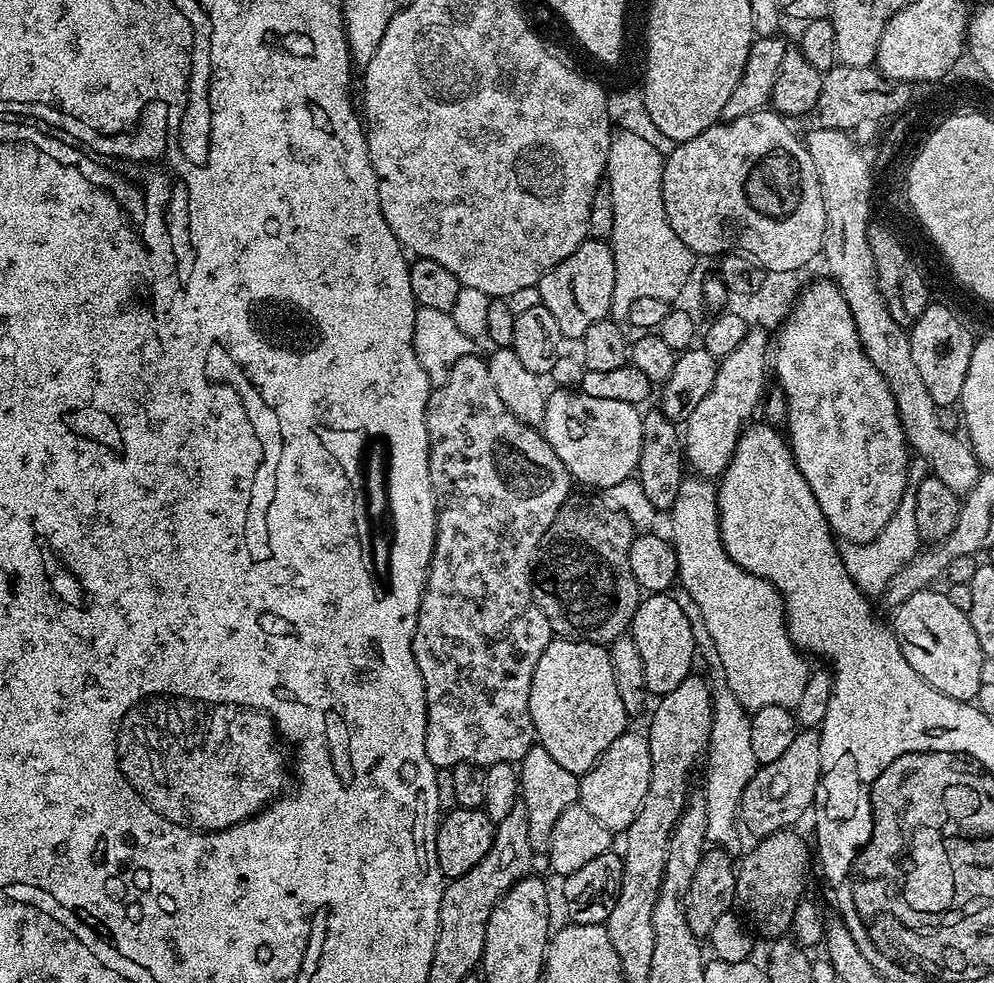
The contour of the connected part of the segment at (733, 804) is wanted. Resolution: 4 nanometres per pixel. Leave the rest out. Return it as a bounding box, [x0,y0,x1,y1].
[702,647,758,836]

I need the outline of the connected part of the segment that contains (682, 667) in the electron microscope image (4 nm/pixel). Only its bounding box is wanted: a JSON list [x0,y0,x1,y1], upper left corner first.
[630,594,696,697]

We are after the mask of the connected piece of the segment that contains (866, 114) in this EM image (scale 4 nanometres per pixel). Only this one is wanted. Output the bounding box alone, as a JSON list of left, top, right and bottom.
[814,63,913,130]

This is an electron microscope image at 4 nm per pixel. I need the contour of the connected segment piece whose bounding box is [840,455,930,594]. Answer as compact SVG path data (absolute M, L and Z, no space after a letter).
M918 455L911 457L908 466L908 485L902 494L902 502L898 502L898 510L894 510L894 518L886 522L882 534L865 544L840 544L840 557L854 582L866 594L883 593L888 587L888 583L894 574L898 574L911 560L916 557L916 553L921 551L922 541L918 534L918 522L914 511L914 502L918 494L918 486L922 480L929 479L930 469L926 458Z

